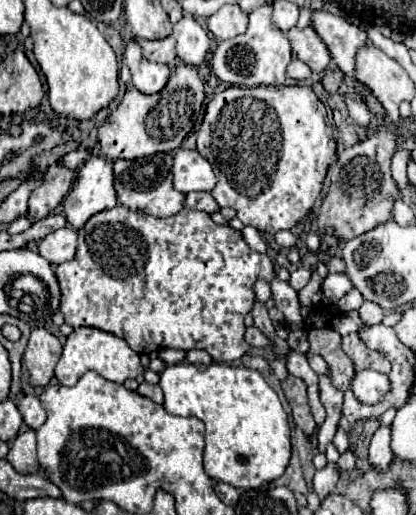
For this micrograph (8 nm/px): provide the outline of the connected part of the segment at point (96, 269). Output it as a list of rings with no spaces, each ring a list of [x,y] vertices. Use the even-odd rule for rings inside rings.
[[[113,207],[113,209],[107,209],[107,211],[101,211],[97,215],[93,215],[93,219],[89,219],[85,223],[85,227],[79,229],[79,247],[77,247],[77,255],[75,255],[75,261],[67,261],[63,265],[57,267],[57,279],[59,279],[59,285],[61,285],[61,313],[65,317],[65,323],[69,323],[71,327],[97,327],[97,329],[103,329],[103,331],[111,331],[119,337],[123,337],[129,347],[137,353],[151,353],[151,351],[161,351],[165,347],[175,347],[175,349],[183,349],[183,351],[189,351],[189,349],[205,349],[215,361],[223,363],[231,363],[235,359],[241,359],[251,347],[245,343],[243,339],[243,333],[245,333],[245,325],[243,325],[243,317],[253,309],[253,303],[255,303],[255,293],[253,293],[253,285],[257,279],[261,279],[261,273],[267,273],[267,283],[272,290],[272,297],[275,303],[282,311],[285,317],[286,330],[293,331],[293,329],[299,329],[304,327],[301,313],[299,313],[298,292],[291,289],[291,285],[287,281],[281,281],[275,273],[275,267],[273,267],[273,261],[263,255],[263,253],[257,253],[257,251],[251,251],[249,245],[243,241],[241,237],[241,231],[235,231],[233,227],[229,225],[217,225],[211,221],[211,217],[205,213],[205,211],[195,211],[195,209],[181,209],[177,215],[173,217],[167,217],[167,219],[157,219],[157,217],[149,217],[145,213],[133,213],[125,207]]]

